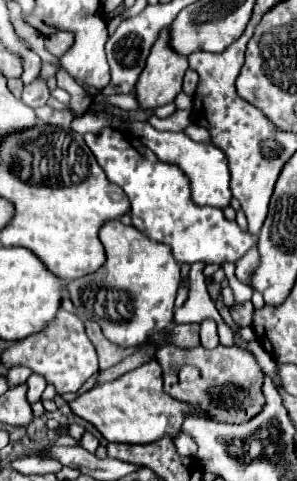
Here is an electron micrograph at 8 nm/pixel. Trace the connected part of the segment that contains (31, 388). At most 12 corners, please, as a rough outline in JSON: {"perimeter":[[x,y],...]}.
{"perimeter":[[32,374],[28,384],[28,402],[38,402],[44,388],[46,378]]}

